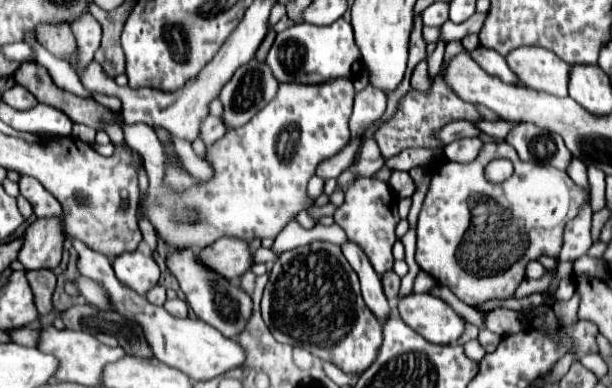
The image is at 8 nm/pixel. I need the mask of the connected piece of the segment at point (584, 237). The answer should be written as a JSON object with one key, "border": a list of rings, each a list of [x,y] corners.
{"border":[[[584,203],[580,213],[564,229],[564,245],[560,251],[560,261],[578,259],[580,255],[588,253],[588,249],[592,247],[590,219],[592,219],[592,209],[588,203]]]}

